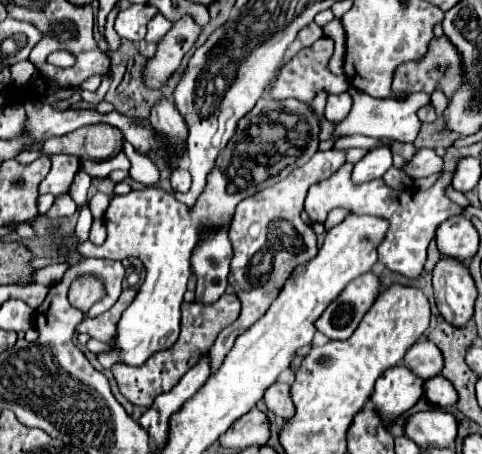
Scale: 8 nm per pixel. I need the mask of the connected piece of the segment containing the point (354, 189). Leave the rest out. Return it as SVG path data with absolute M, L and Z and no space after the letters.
M346 164L346 166L342 166L342 170L338 170L338 174L330 176L326 182L318 182L312 186L306 196L306 214L314 222L320 222L320 224L326 222L328 212L334 208L346 208L350 214L356 214L356 216L372 214L372 216L388 220L390 222L388 232L382 238L382 242L376 246L378 262L384 264L388 270L398 272L410 280L418 278L424 270L426 250L428 250L428 244L436 236L436 228L444 220L452 218L454 214L464 214L464 208L454 204L446 196L446 188L452 184L454 172L442 172L440 178L436 180L436 184L430 186L428 190L418 190L416 186L394 190L394 188L386 186L386 182L382 178L364 182L364 184L354 184L352 168L354 168L354 164Z

